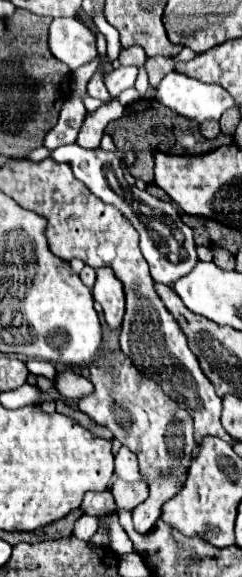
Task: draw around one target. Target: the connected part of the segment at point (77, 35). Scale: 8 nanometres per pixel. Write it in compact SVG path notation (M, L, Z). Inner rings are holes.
M55 18L49 28L49 50L71 70L97 56L95 36L79 18Z

